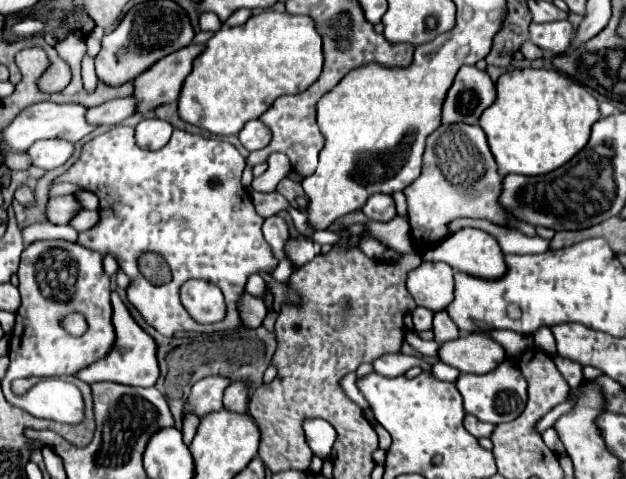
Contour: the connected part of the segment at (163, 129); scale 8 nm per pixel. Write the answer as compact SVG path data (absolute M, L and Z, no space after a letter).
M144 118L136 126L136 144L144 150L160 150L172 136L172 126L158 118Z

